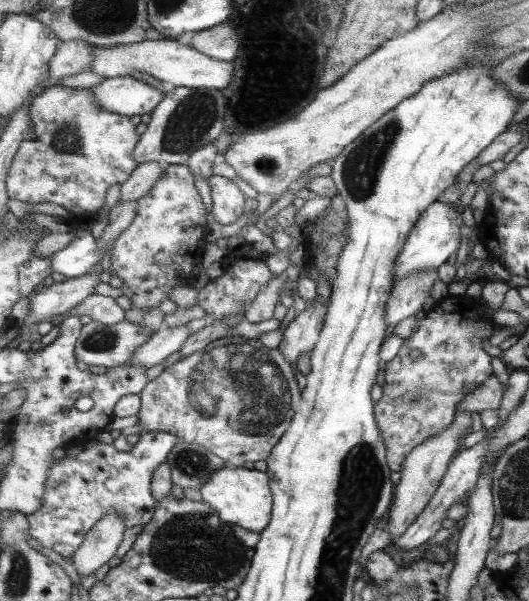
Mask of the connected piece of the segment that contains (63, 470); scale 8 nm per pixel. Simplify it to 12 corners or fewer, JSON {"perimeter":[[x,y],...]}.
{"perimeter":[[178,441],[100,443],[55,459],[30,534],[67,559],[111,512],[155,512],[154,474]]}

